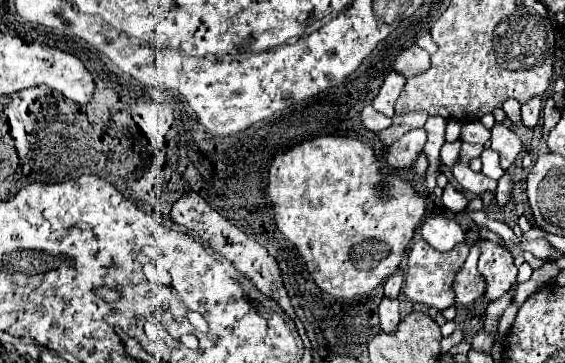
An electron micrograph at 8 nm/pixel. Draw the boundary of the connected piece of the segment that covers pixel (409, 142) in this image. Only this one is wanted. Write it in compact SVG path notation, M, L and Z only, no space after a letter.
M423 128L407 132L401 140L397 140L389 148L389 156L387 156L389 164L395 168L409 168L421 154L425 140L427 140L427 132Z

